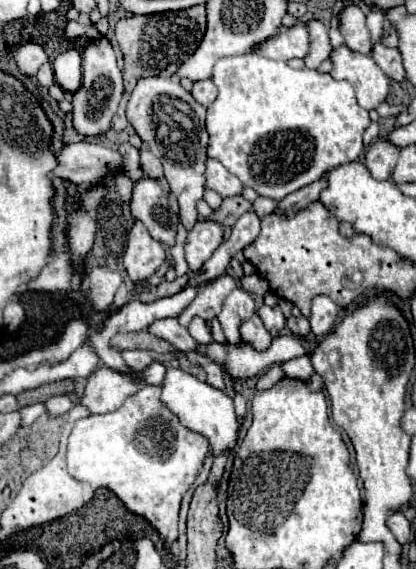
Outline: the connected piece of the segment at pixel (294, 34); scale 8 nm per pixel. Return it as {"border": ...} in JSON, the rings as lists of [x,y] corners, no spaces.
{"border":[[[302,22],[286,28],[280,34],[260,42],[260,46],[254,46],[254,52],[264,58],[284,62],[290,58],[304,58],[308,52],[308,28]]]}

